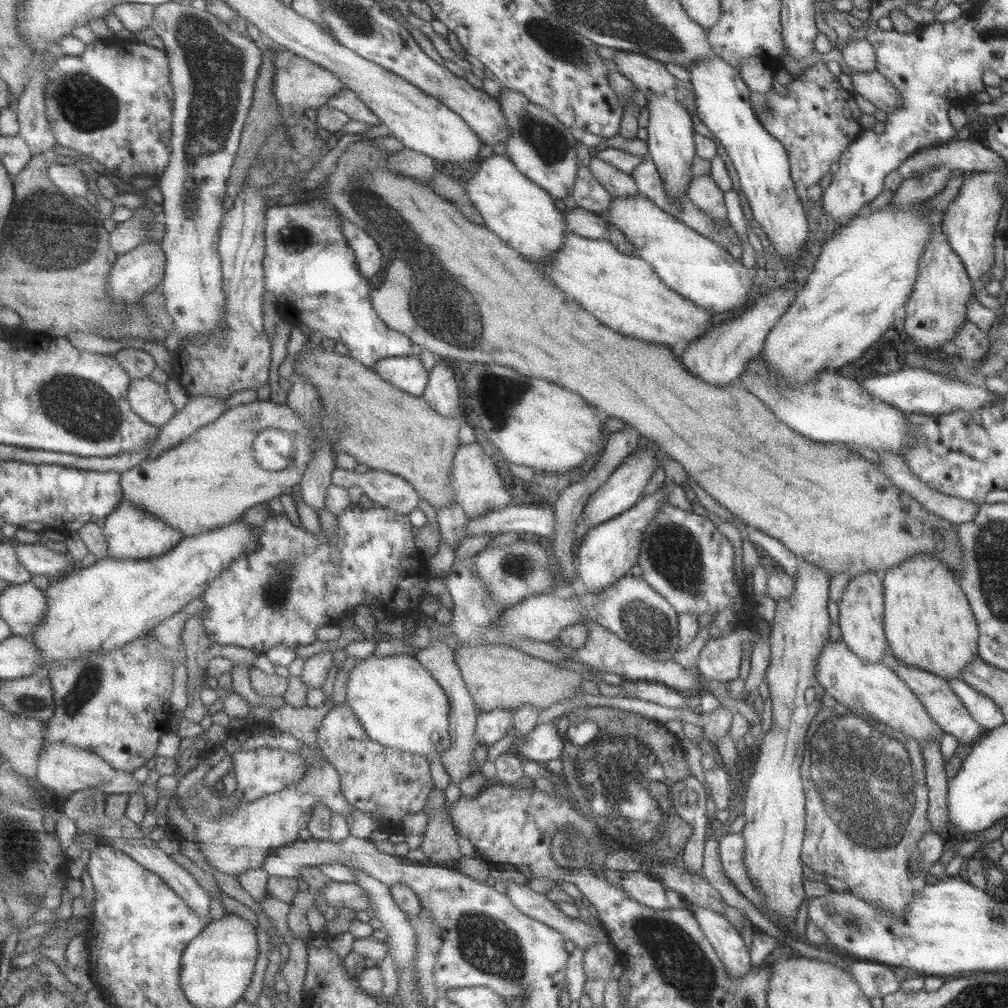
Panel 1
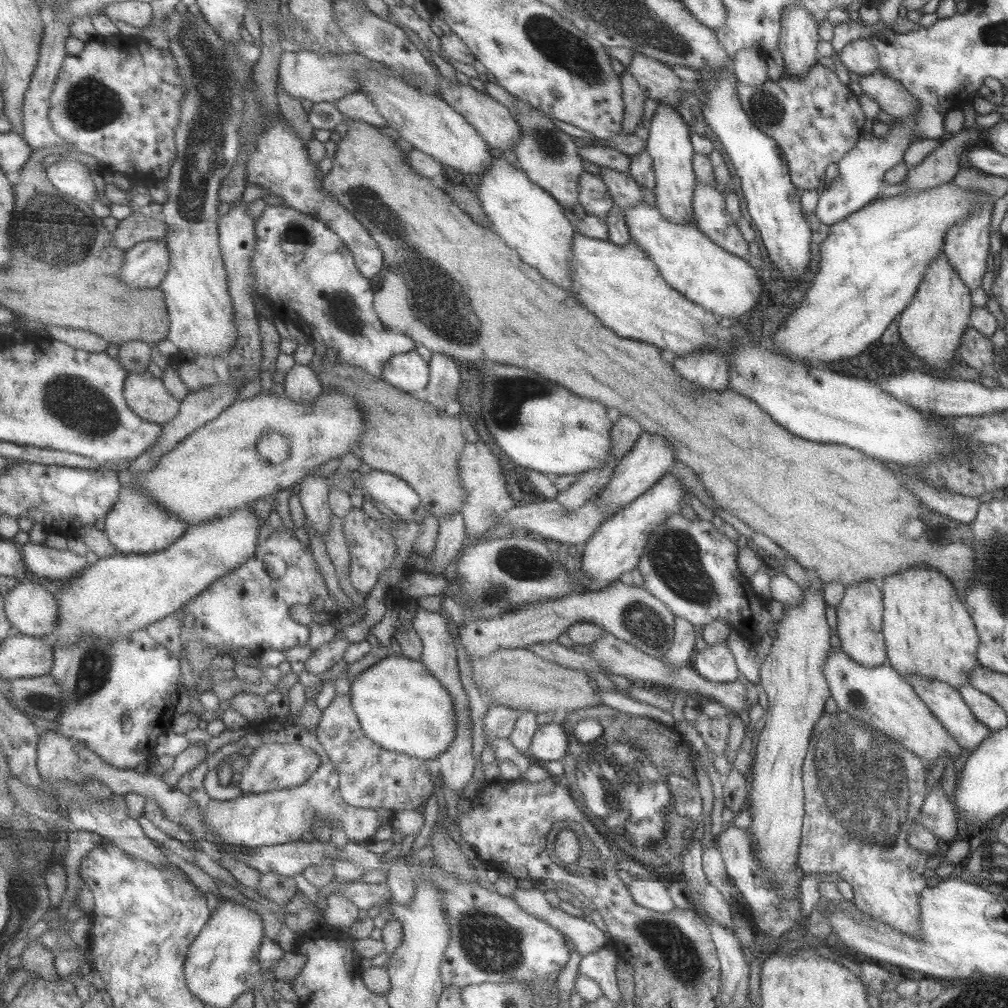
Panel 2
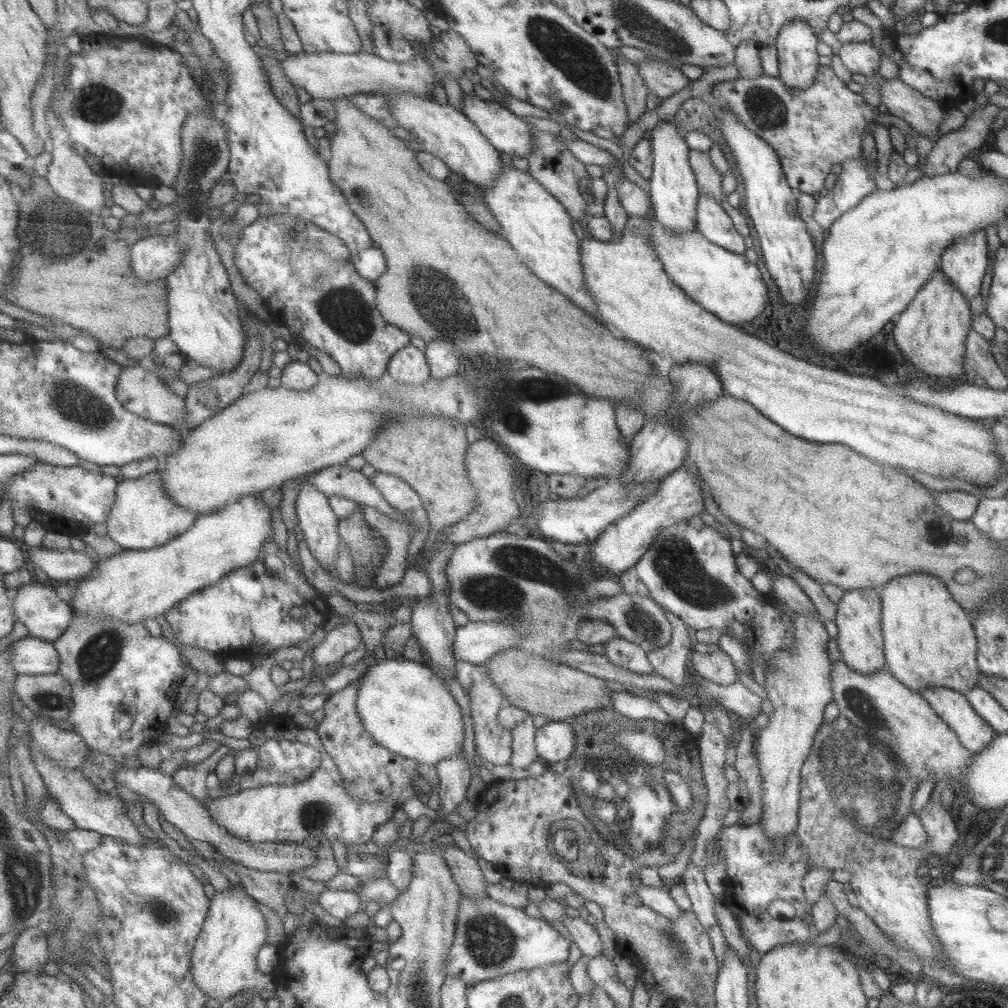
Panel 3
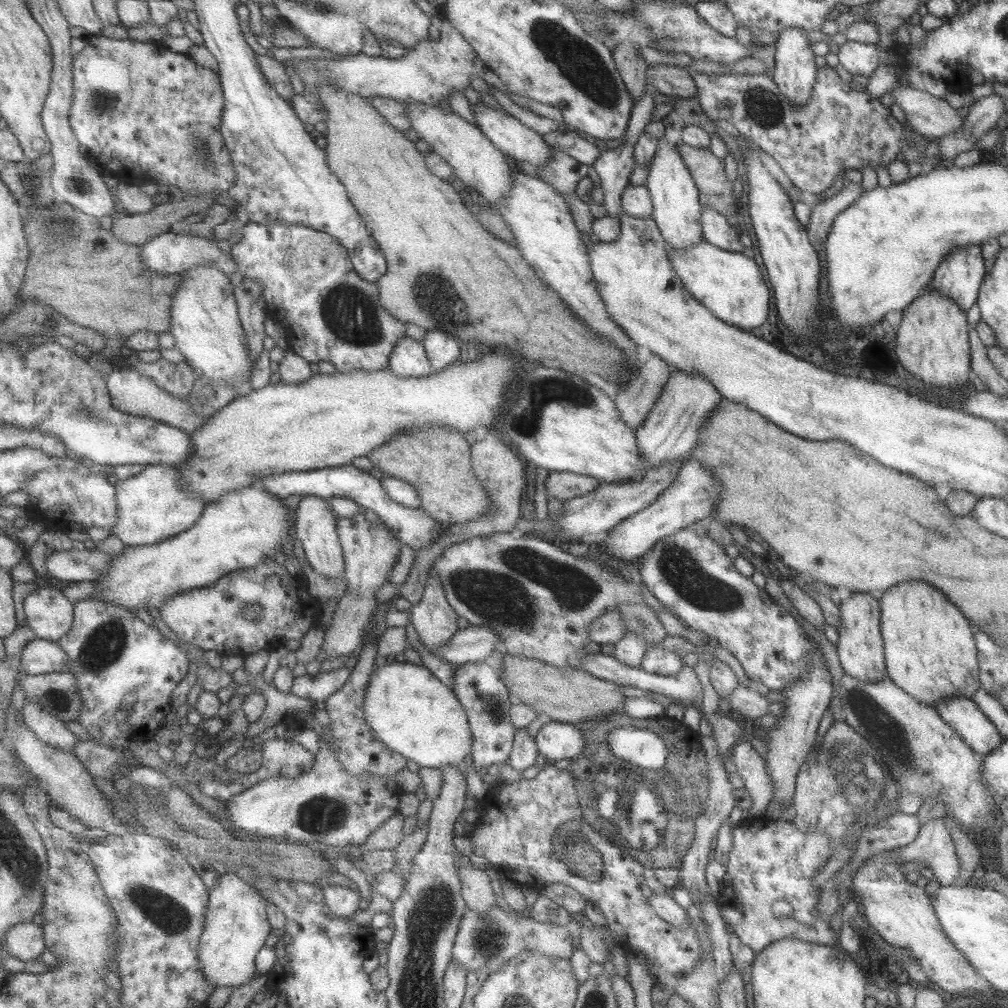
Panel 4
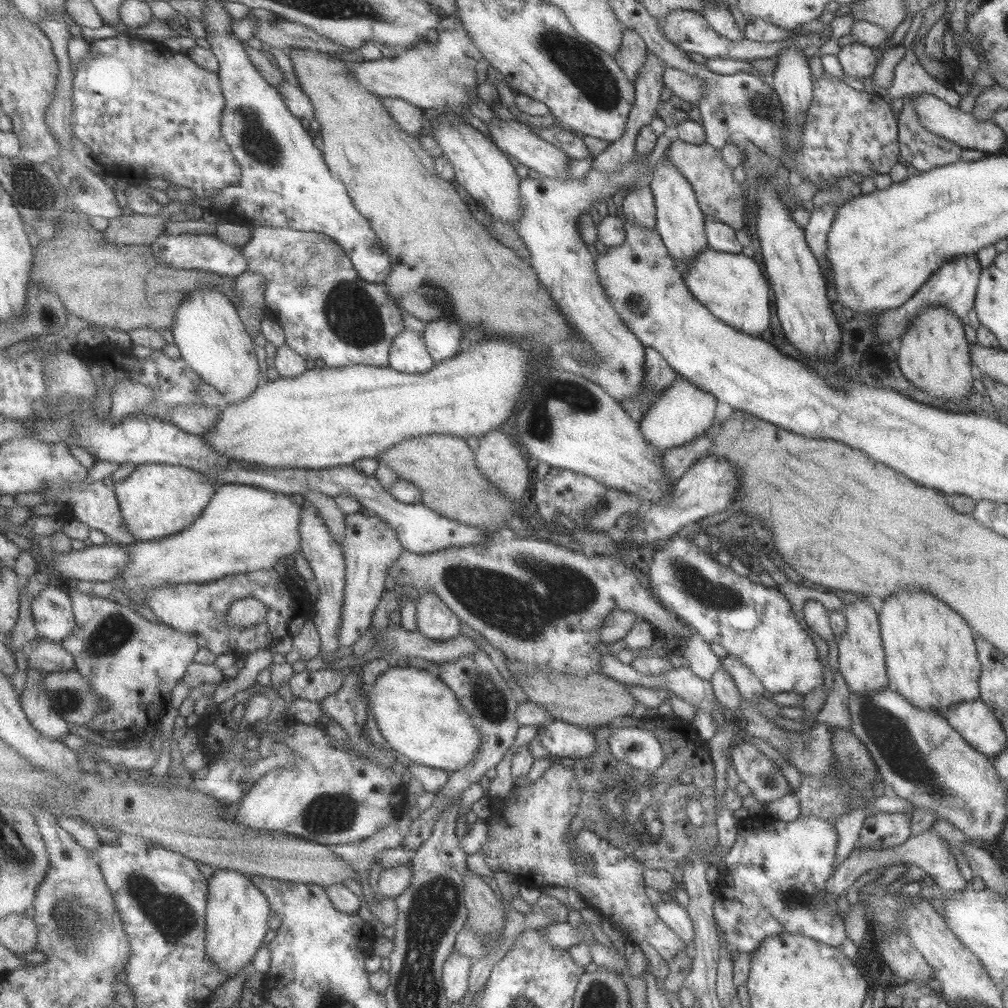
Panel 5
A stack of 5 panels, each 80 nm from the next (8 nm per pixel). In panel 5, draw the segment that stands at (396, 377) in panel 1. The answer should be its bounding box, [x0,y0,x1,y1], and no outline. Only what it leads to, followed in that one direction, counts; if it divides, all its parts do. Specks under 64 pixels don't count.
[390,330,435,374]

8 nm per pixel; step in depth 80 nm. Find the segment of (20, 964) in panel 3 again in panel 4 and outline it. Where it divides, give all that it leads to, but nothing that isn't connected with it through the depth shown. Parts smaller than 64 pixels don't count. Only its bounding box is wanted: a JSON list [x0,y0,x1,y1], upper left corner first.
[4,922,47,962]

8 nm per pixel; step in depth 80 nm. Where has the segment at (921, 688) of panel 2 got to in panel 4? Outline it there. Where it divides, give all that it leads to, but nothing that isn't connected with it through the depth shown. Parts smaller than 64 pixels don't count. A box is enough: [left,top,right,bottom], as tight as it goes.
[933,696,1003,757]

